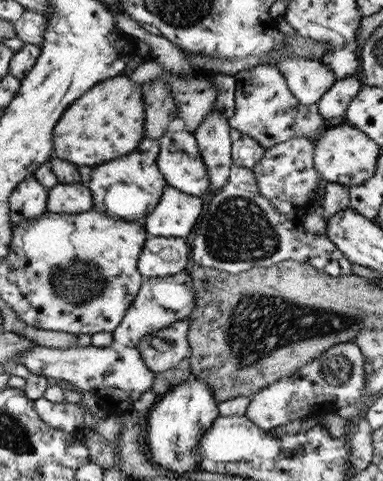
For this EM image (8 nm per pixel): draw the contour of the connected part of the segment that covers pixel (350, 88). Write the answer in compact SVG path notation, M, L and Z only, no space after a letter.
M358 77L340 78L325 91L317 102L320 116L327 122L334 118L343 118L352 99L358 95L362 88Z

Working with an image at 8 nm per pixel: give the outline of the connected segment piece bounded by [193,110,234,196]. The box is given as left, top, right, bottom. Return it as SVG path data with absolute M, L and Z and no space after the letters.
M216 110L216 112L210 112L202 120L202 124L196 128L193 135L198 139L199 152L202 154L204 164L207 165L208 176L211 178L209 192L209 196L211 196L216 194L228 182L231 176L231 167L234 166L231 148L231 127L228 120L223 118L222 114Z

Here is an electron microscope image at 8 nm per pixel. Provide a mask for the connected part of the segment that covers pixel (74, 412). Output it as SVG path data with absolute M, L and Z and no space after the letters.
M40 398L34 402L34 406L38 417L51 428L74 434L80 432L85 425L82 408L77 404L68 402L54 404L46 398Z

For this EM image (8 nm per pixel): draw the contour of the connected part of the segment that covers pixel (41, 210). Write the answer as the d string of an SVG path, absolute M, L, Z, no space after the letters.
M28 176L20 182L11 194L11 222L12 225L36 219L48 212L47 199L50 193L35 176Z

